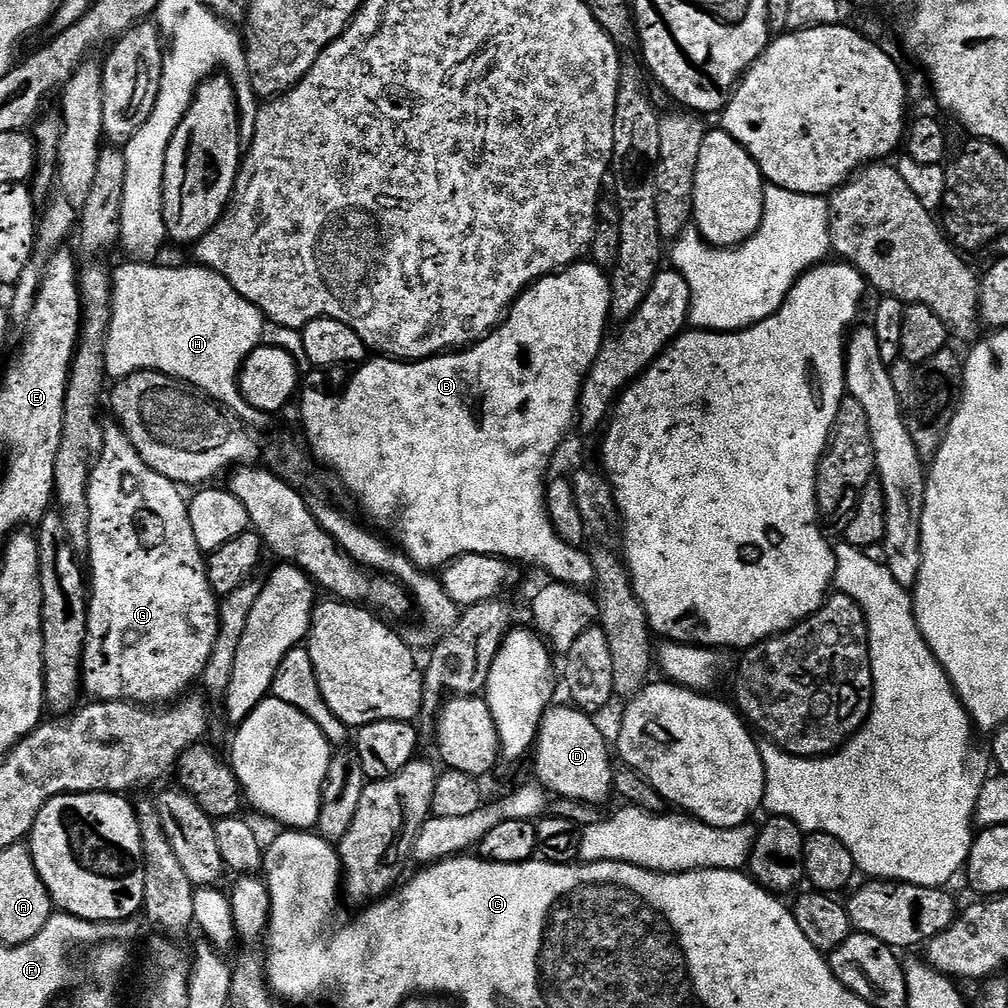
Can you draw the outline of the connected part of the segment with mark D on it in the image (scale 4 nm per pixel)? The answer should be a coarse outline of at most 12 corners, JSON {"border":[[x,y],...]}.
{"border":[[549,707],[535,779],[557,797],[607,805],[613,753],[589,713]]}

